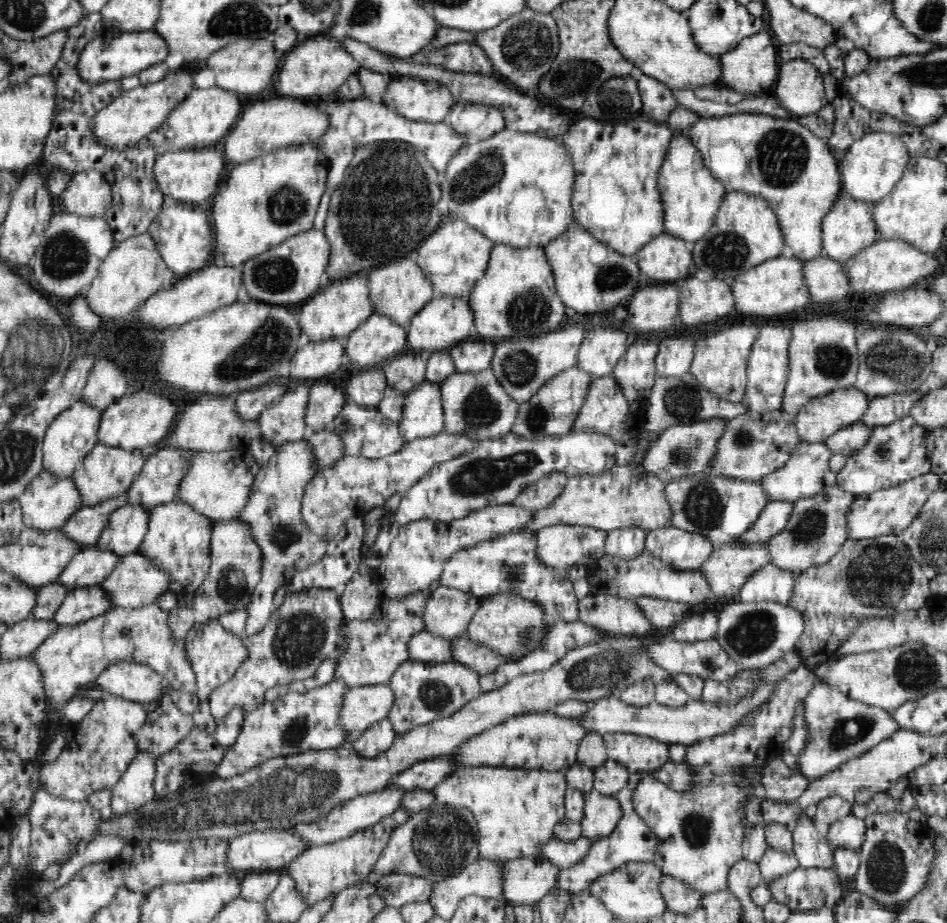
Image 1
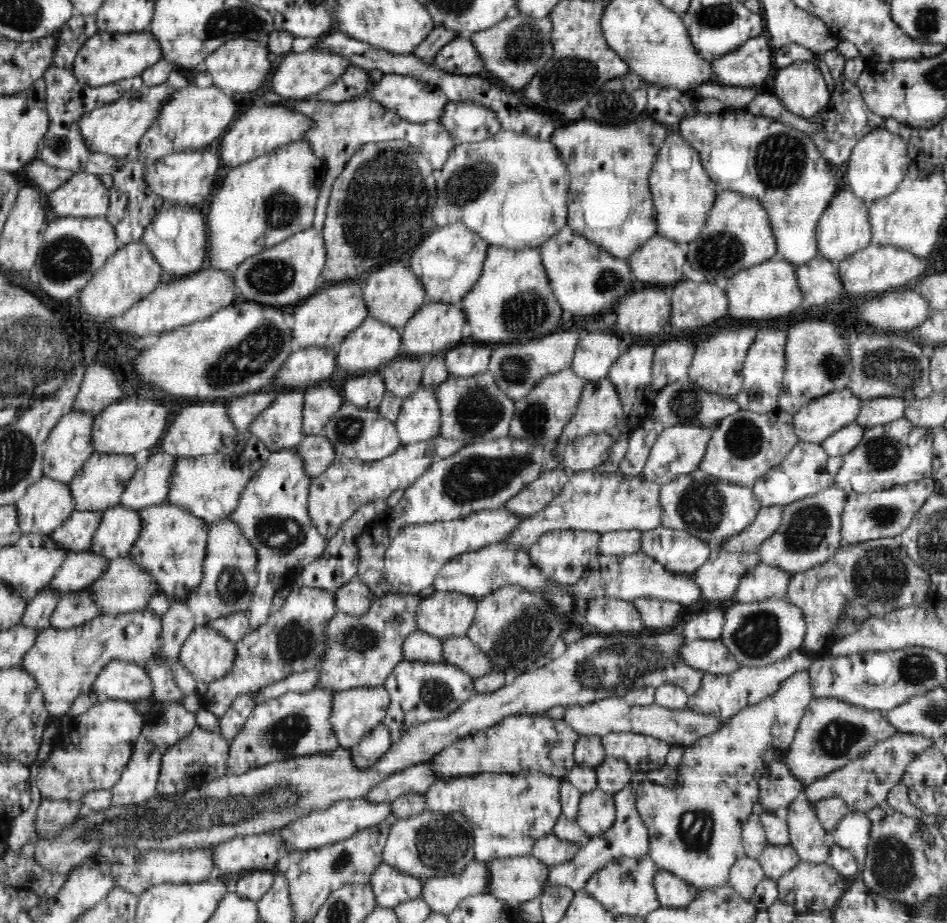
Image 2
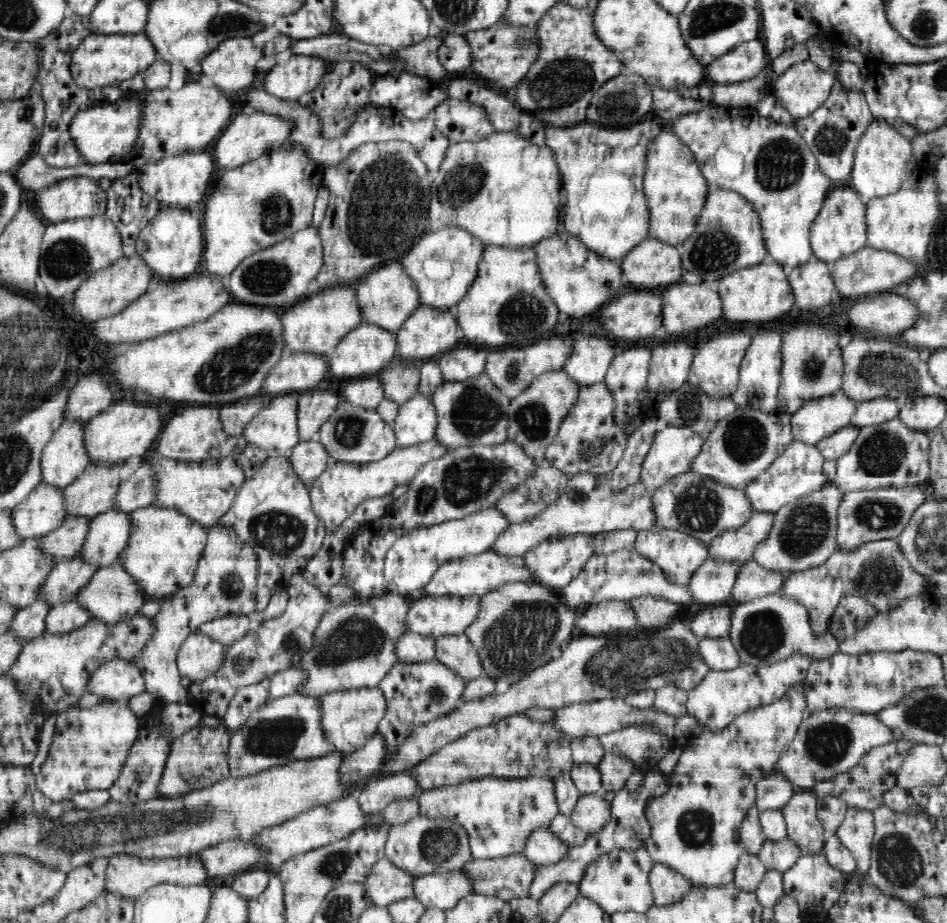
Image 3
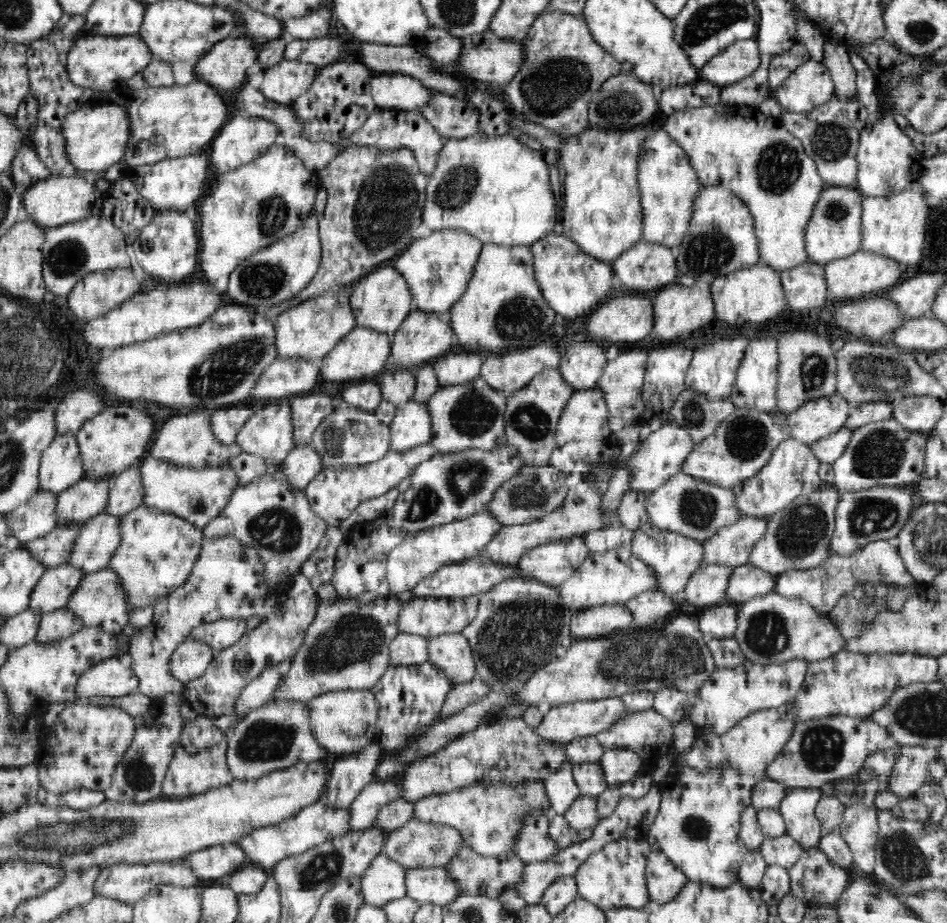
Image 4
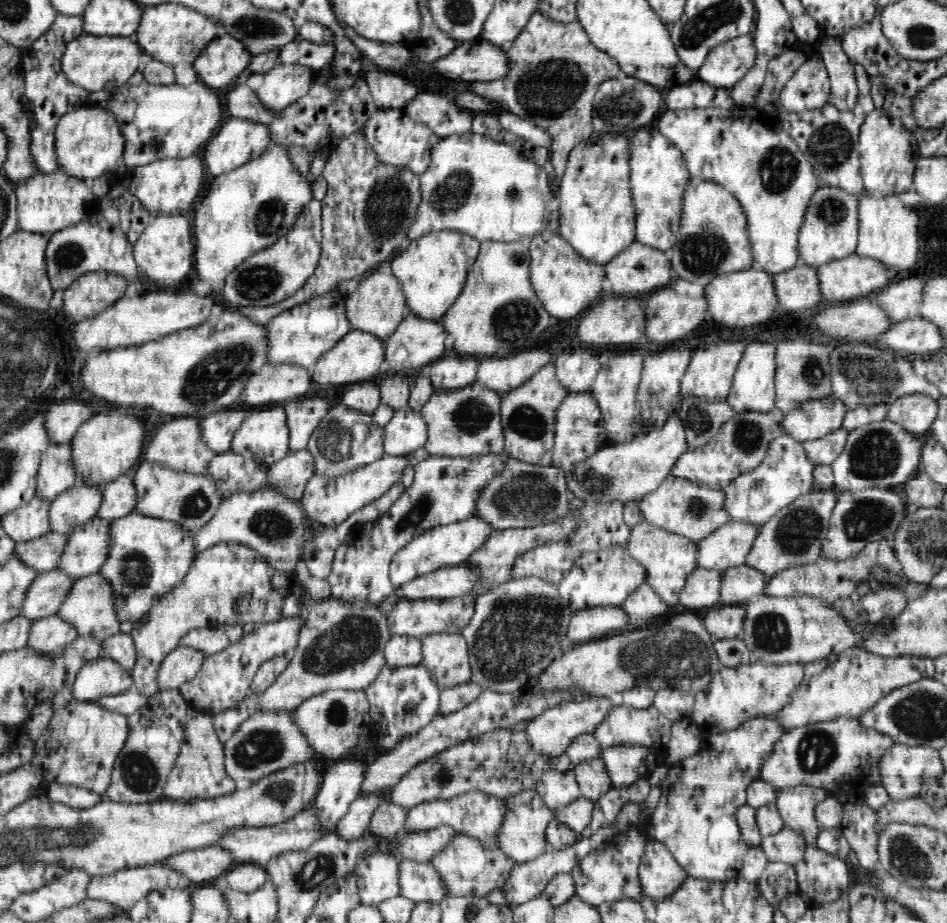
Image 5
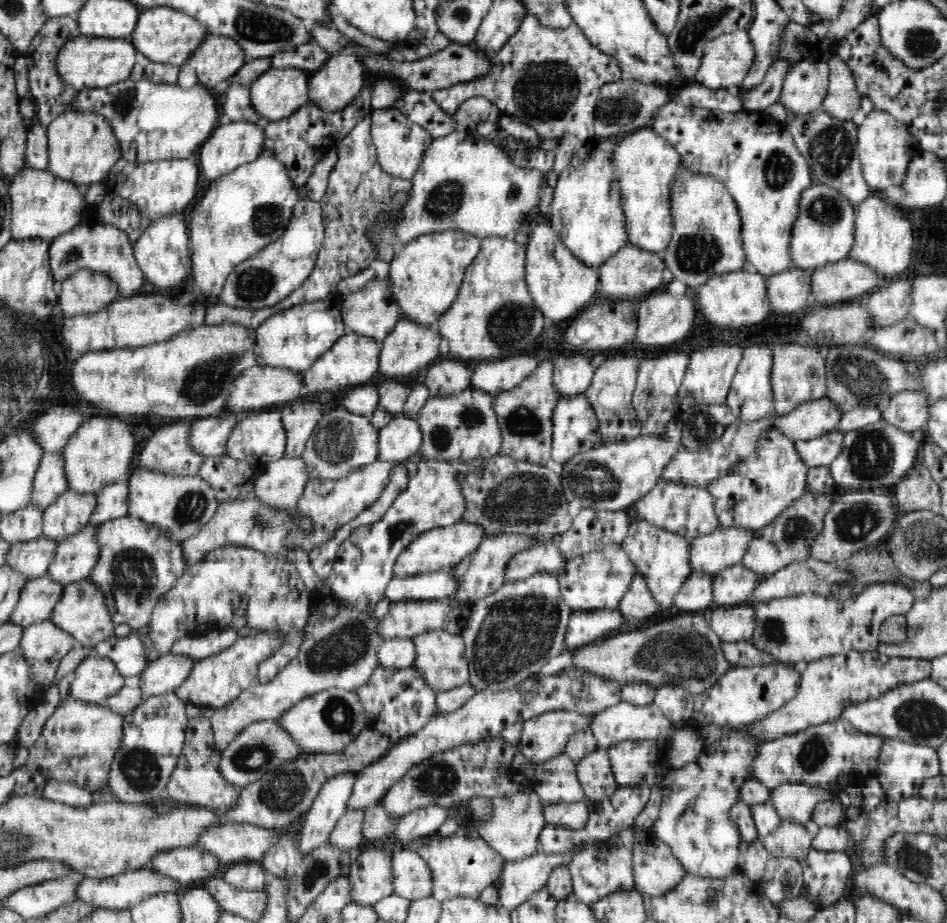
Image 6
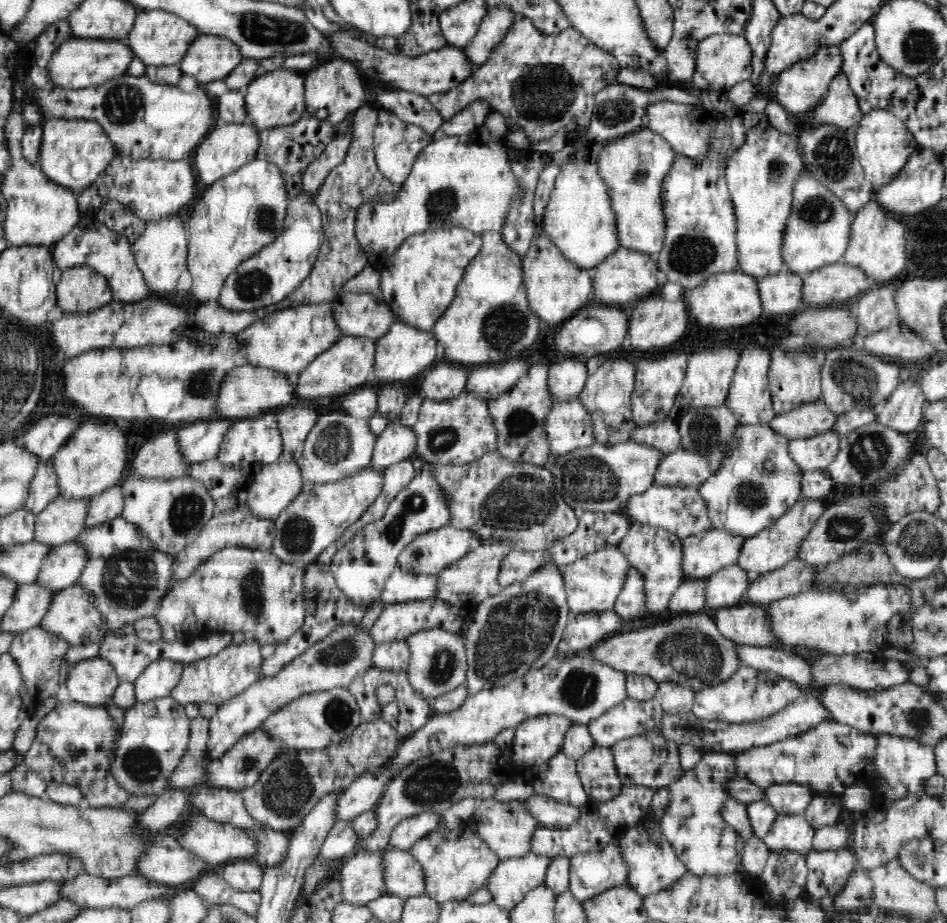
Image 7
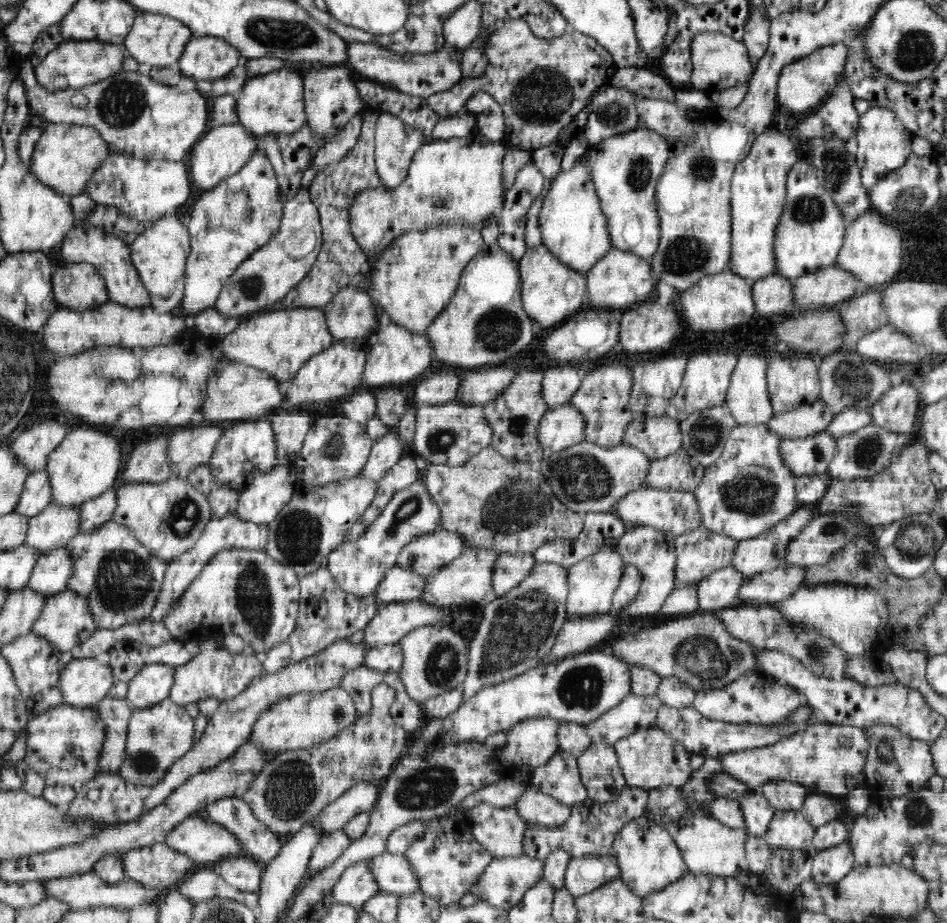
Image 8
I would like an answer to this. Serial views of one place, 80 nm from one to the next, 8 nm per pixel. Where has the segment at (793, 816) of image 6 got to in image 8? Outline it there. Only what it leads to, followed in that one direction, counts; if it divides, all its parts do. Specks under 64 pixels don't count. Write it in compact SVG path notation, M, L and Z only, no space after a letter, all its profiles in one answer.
M772 780L760 789L775 810L801 810L811 793L805 786L788 780Z

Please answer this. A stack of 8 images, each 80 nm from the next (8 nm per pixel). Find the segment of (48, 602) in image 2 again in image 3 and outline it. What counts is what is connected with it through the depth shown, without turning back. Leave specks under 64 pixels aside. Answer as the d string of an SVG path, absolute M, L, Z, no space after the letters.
M37 600L37 603L30 604L28 608L18 610L10 628L11 632L21 638L23 645L32 641L46 629L46 620L50 609L48 604L40 603Z

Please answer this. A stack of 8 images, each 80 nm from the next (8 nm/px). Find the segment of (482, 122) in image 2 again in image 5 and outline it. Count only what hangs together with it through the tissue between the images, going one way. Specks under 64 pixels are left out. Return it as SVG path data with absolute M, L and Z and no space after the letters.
M420 92L404 108L416 121L430 128L441 140L456 134L470 133L473 126L472 113L460 109L457 102L442 95Z

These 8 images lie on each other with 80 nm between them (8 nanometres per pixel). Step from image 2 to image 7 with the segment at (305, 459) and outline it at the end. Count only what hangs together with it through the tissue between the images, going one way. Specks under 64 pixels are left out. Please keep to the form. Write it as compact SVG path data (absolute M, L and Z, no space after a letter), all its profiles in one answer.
M276 461L257 468L245 498L245 510L260 519L274 519L300 494L303 479L297 461Z

